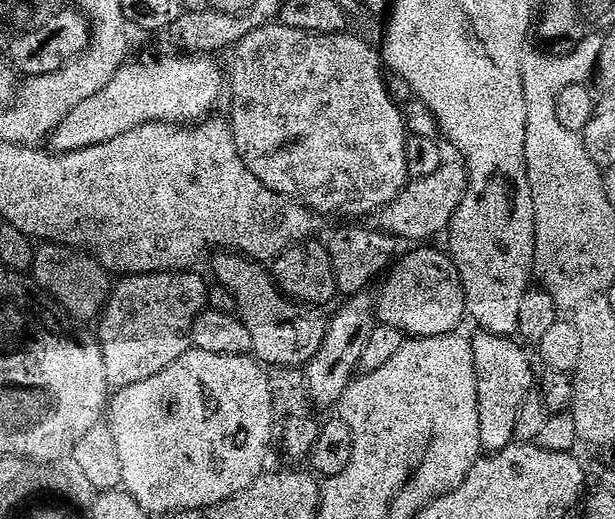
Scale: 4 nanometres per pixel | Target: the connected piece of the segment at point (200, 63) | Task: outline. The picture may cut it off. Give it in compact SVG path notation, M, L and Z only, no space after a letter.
M178 54L182 56L146 56L143 60L131 59L123 64L121 70L100 90L100 94L92 94L60 122L60 126L48 141L55 153L75 152L88 146L96 146L100 142L112 142L112 138L120 138L120 134L128 134L145 124L177 124L190 126L201 122L211 115L218 95L224 92L224 72L218 69L217 59L206 54Z

